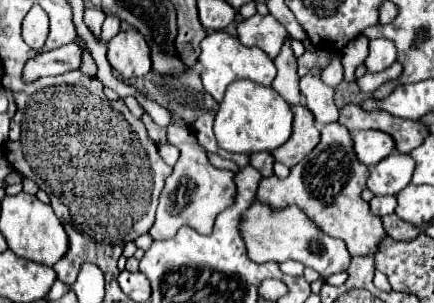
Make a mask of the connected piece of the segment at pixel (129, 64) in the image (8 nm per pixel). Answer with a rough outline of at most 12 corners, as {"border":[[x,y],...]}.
{"border":[[135,29],[107,43],[107,59],[123,77],[151,71],[149,45]]}

